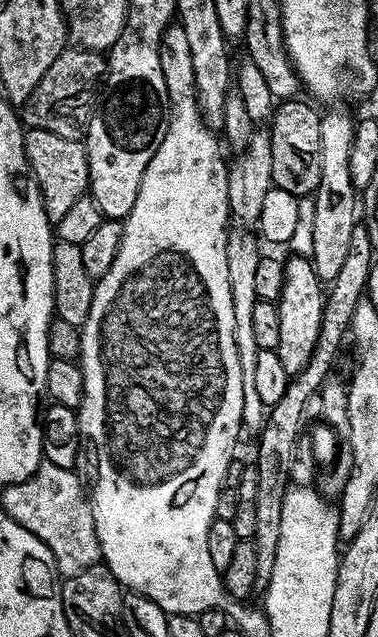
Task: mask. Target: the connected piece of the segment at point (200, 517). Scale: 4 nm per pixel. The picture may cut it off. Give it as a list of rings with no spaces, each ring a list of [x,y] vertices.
[[[180,24],[169,25],[165,30],[165,35],[161,38],[161,63],[163,64],[163,80],[167,80],[167,96],[169,97],[169,127],[167,128],[167,136],[163,136],[163,144],[159,144],[159,152],[155,152],[155,156],[151,156],[151,164],[147,164],[147,172],[143,172],[143,180],[139,184],[139,196],[135,196],[135,208],[131,208],[129,215],[123,219],[125,227],[123,228],[123,244],[119,244],[119,256],[115,256],[115,264],[111,264],[107,276],[96,279],[93,287],[91,312],[87,312],[87,320],[80,327],[81,356],[79,365],[83,372],[83,400],[76,411],[79,432],[81,433],[84,445],[87,447],[87,454],[89,450],[90,456],[93,457],[93,487],[90,485],[87,493],[89,495],[89,506],[93,509],[95,532],[101,545],[101,557],[104,565],[109,567],[109,571],[117,577],[117,581],[121,583],[126,591],[142,594],[151,600],[155,600],[155,604],[159,604],[159,608],[163,608],[166,614],[192,614],[198,616],[205,609],[224,607],[226,605],[225,602],[227,602],[222,571],[217,570],[215,564],[211,564],[211,552],[207,552],[207,532],[211,528],[214,518],[216,518],[216,504],[219,501],[223,476],[227,476],[229,463],[234,461],[235,458],[233,449],[237,446],[237,437],[242,437],[243,434],[241,424],[241,416],[243,414],[243,372],[239,368],[239,352],[235,348],[235,308],[231,308],[231,280],[227,276],[227,244],[229,243],[231,230],[231,227],[229,227],[229,222],[231,223],[231,215],[229,213],[229,166],[227,162],[221,159],[222,143],[219,141],[219,138],[219,143],[217,143],[217,138],[213,135],[216,133],[205,125],[205,119],[201,116],[201,103],[197,100],[195,68],[193,67],[191,52],[187,44],[187,32],[183,32]]]

